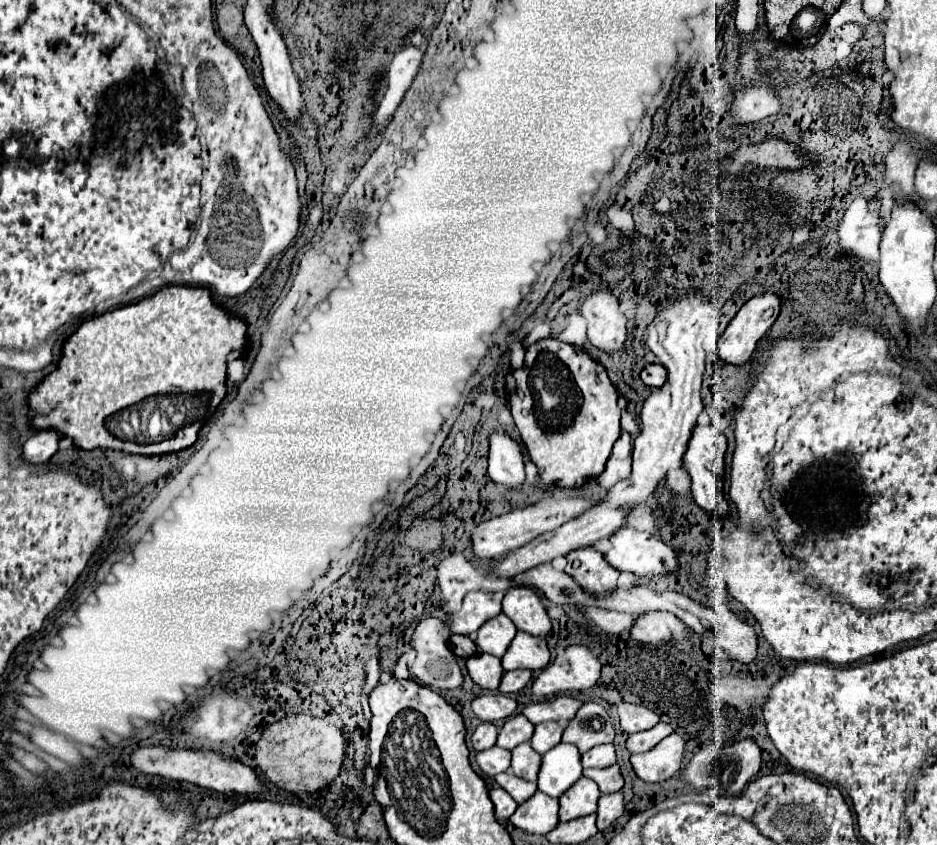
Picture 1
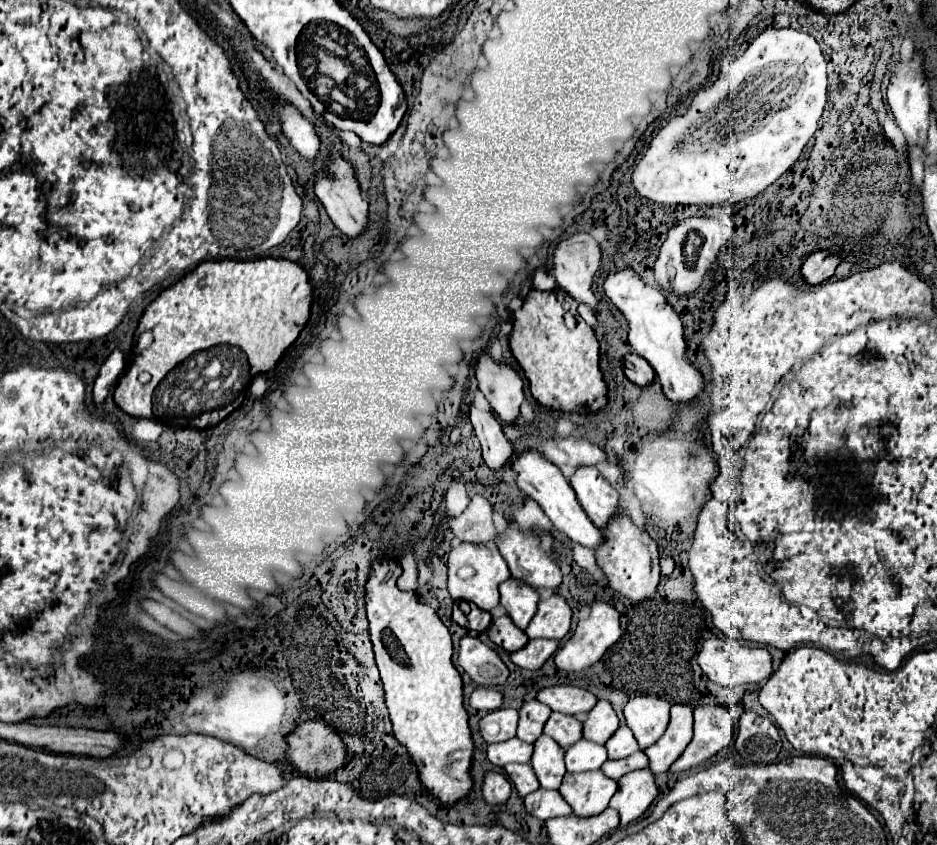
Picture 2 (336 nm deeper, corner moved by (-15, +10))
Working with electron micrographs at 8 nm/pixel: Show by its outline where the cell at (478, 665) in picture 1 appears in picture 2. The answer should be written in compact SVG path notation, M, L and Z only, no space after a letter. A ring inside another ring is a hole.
M508 616L492 620L492 626L488 628L488 638L508 654L518 652L524 644L528 644L528 636L522 630L516 630Z

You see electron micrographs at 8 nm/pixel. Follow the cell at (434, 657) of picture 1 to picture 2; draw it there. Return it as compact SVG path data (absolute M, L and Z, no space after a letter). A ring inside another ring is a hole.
M464 636L460 640L458 664L476 684L484 688L500 686L508 678L508 668L504 666L500 656L492 648L488 648L484 642L472 636Z

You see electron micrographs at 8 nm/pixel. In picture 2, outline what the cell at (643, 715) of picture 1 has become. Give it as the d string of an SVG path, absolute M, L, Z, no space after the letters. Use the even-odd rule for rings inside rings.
M636 696L624 706L626 726L634 732L640 750L652 746L668 726L670 704L658 696Z

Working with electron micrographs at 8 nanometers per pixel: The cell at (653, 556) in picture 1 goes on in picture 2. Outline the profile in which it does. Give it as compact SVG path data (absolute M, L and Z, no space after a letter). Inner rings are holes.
M582 466L570 476L570 484L580 506L600 530L604 530L612 518L624 512L620 506L620 494L604 480L598 468Z

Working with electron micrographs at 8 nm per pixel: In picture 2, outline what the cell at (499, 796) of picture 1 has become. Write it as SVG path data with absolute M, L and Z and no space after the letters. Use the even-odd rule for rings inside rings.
M488 772L484 776L484 786L482 786L482 796L484 800L490 804L490 806L498 806L498 804L504 804L508 802L512 794L512 786L510 782L498 774L498 772Z

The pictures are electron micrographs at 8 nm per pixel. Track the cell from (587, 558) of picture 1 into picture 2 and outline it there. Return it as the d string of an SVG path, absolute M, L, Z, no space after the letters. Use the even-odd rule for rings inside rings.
M534 450L518 456L514 460L512 468L518 472L520 490L524 494L528 494L530 498L534 498L542 506L544 514L550 518L554 528L558 528L562 534L566 534L572 542L576 542L580 546L586 546L586 548L598 548L600 544L604 544L602 530L596 528L590 518L586 518L586 512L582 510L580 502L576 500L576 492L568 484L568 480L560 472L560 468L556 468L552 462L542 458L540 452L534 452Z

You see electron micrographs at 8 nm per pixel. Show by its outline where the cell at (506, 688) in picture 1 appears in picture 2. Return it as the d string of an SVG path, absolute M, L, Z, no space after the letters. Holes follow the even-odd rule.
M530 640L522 650L512 654L512 662L524 670L538 670L558 650L556 640Z

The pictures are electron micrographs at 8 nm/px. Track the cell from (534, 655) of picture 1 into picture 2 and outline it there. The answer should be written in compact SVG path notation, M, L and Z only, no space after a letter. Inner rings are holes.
M552 594L538 602L538 612L526 628L528 638L548 638L562 640L570 630L572 610L560 594Z

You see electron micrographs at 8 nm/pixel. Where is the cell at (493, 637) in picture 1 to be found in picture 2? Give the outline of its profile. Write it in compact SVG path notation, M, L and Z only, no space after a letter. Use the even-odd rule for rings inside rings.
M508 578L500 584L500 604L506 608L514 626L526 630L528 622L536 614L538 592L530 586L524 586L522 582L516 582L514 578Z

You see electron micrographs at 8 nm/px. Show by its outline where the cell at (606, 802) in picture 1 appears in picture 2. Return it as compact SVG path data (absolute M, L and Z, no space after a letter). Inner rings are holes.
M650 770L628 772L618 780L618 790L610 800L610 808L618 810L620 826L636 822L658 796L654 774Z

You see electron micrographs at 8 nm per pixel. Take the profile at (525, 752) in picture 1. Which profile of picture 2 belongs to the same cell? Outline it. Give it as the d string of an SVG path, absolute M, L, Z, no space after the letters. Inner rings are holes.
M542 734L534 742L532 768L534 768L542 788L558 788L560 782L562 782L562 776L566 772L564 750L552 738Z

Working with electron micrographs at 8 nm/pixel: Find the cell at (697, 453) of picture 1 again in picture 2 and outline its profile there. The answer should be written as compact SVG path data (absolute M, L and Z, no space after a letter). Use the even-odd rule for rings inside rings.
M620 270L612 272L604 282L604 294L612 300L612 304L626 316L630 324L628 342L636 354L646 358L650 366L656 370L656 376L662 384L666 398L680 406L688 406L698 400L704 392L704 376L702 372L688 360L688 346L684 340L684 326L672 306L666 302L660 290L654 286L644 284L634 270ZM686 388L692 388L686 394Z

